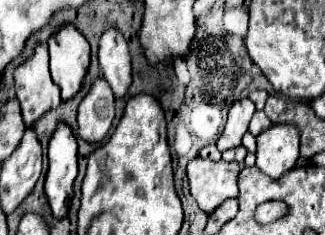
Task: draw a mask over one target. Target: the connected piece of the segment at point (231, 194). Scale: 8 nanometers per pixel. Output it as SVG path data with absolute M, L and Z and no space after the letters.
M192 159L188 163L188 183L198 207L212 213L222 201L238 197L238 173L238 163Z

